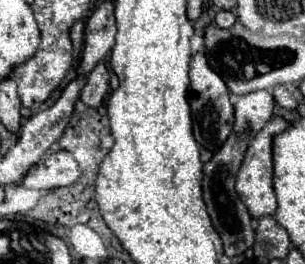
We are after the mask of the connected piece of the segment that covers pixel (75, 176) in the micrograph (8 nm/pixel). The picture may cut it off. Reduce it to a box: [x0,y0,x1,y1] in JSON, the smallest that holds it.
[23,150,81,190]

